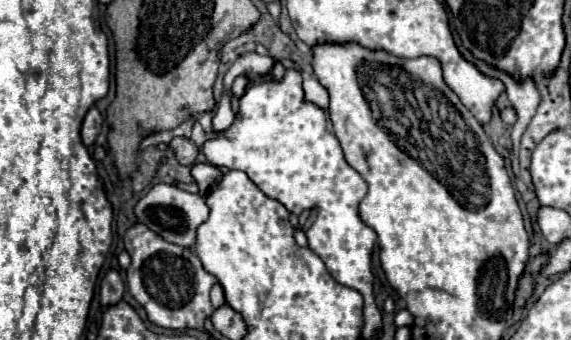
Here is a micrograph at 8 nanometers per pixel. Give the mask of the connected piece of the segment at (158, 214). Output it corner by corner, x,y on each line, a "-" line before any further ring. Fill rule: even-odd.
156,184
146,196
142,196
136,202
134,214
136,214
138,222
142,222
152,232
162,236
166,242
192,250
196,244
196,230
202,222
208,220
210,208
206,204
206,198
200,194
192,194
192,192
186,192
176,186
168,186
168,184

